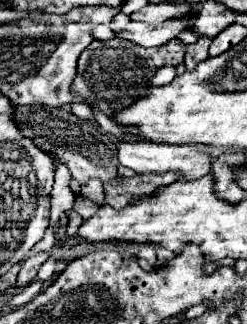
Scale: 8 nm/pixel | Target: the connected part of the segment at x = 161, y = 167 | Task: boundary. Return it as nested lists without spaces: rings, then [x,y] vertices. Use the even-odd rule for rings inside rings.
[[[143,139],[139,141],[123,141],[119,143],[119,163],[133,169],[139,175],[145,173],[167,173],[167,171],[179,171],[179,181],[199,179],[211,171],[211,155],[201,151],[197,145],[167,145],[167,143],[147,143]]]

